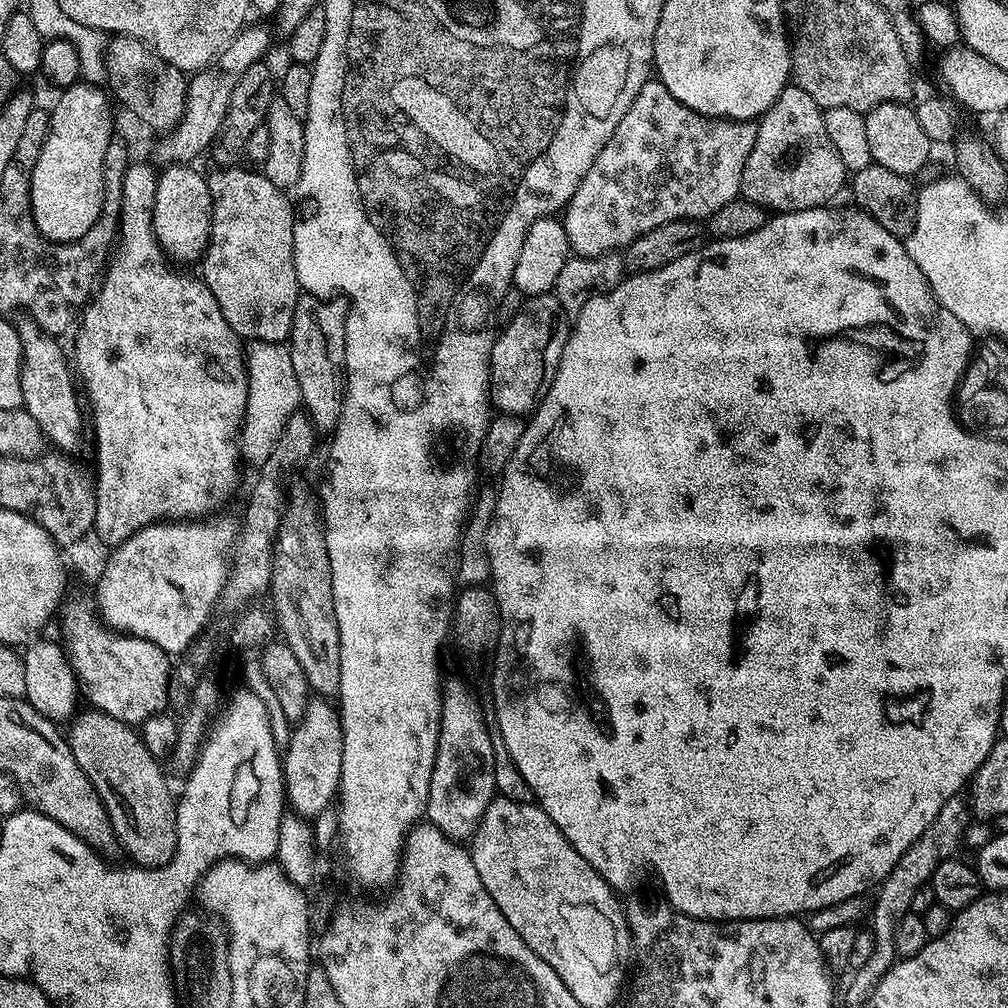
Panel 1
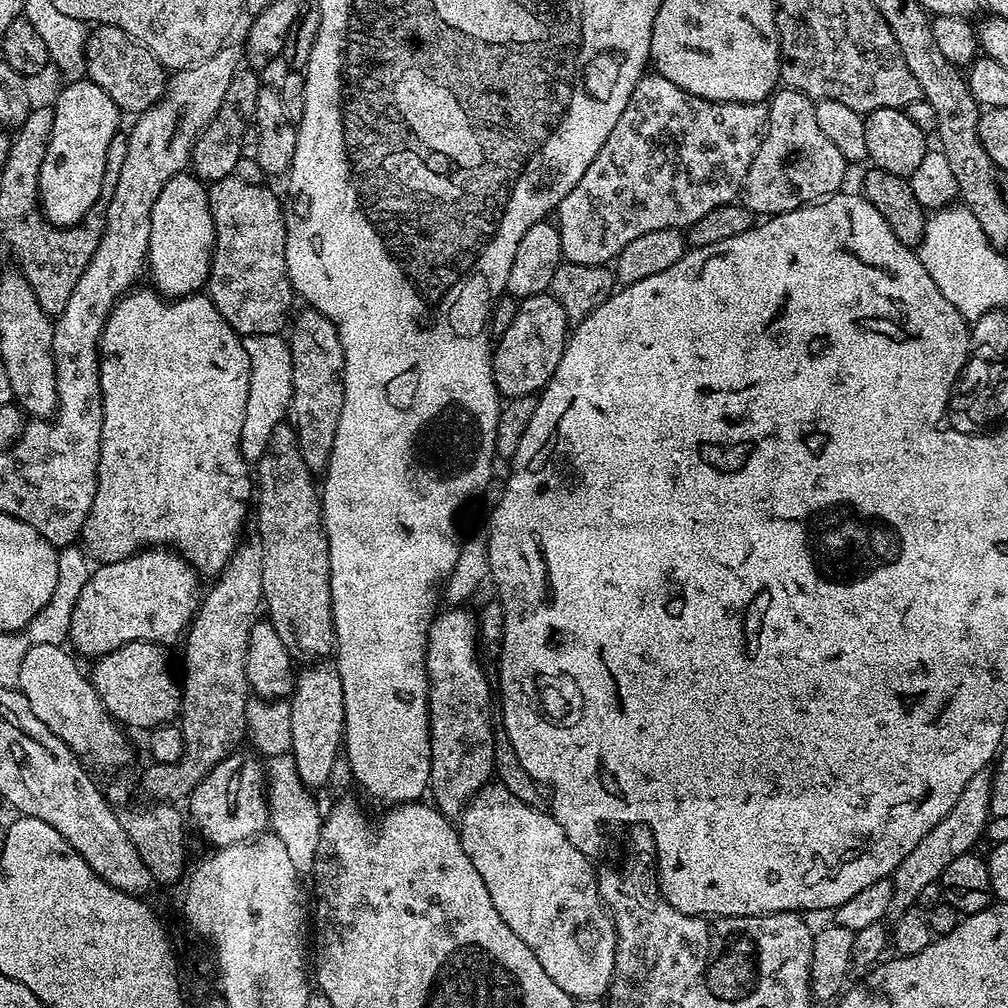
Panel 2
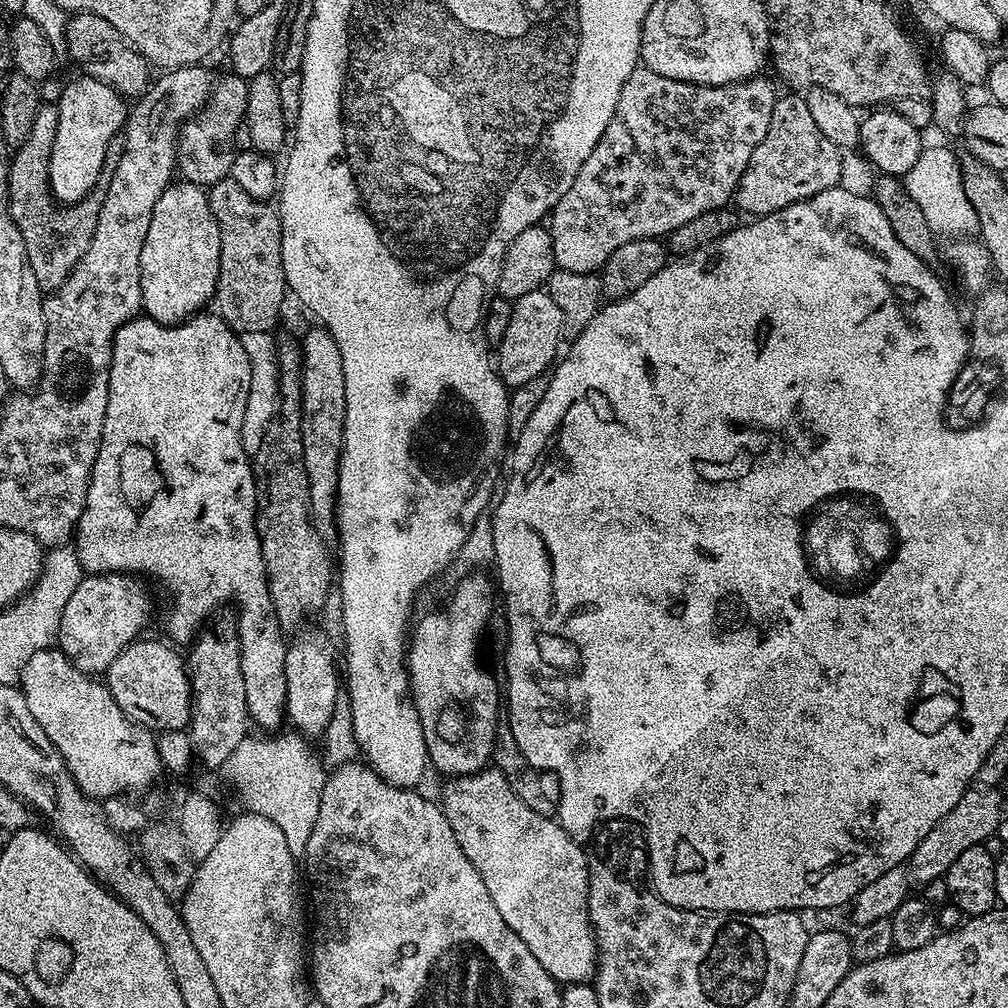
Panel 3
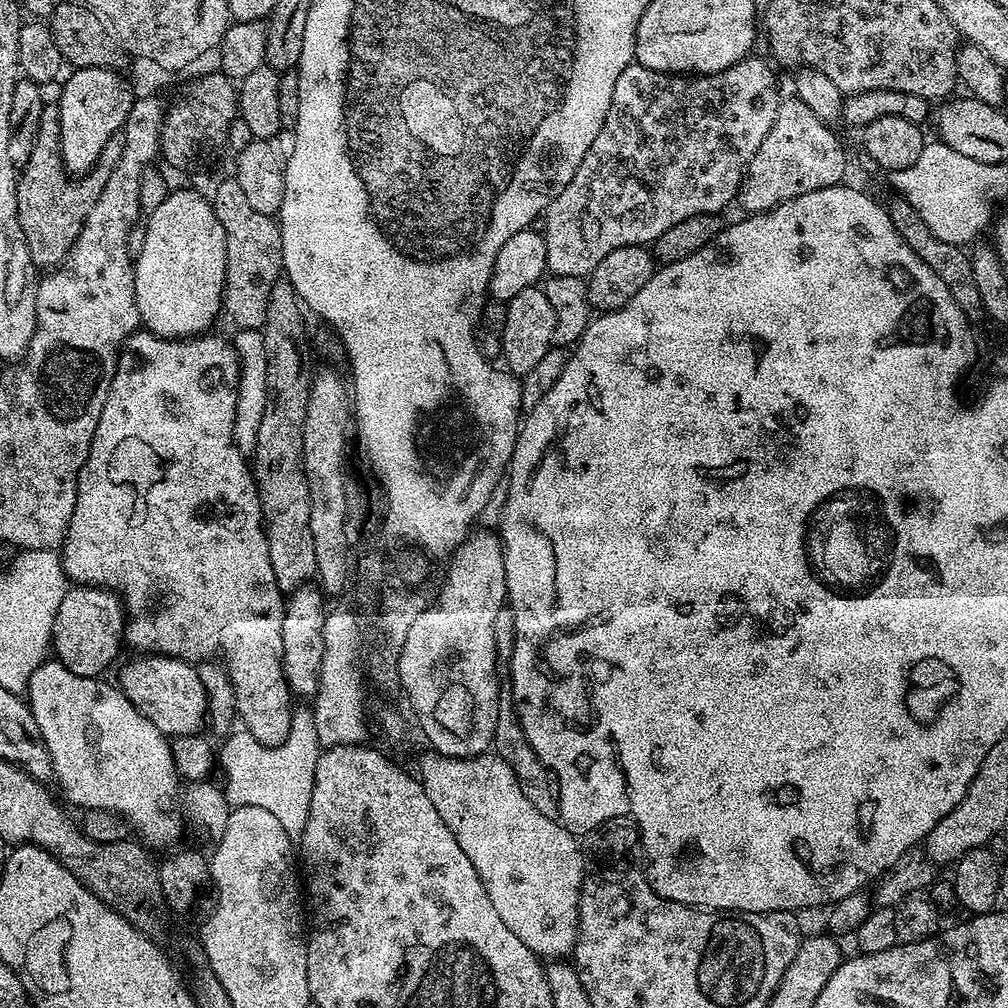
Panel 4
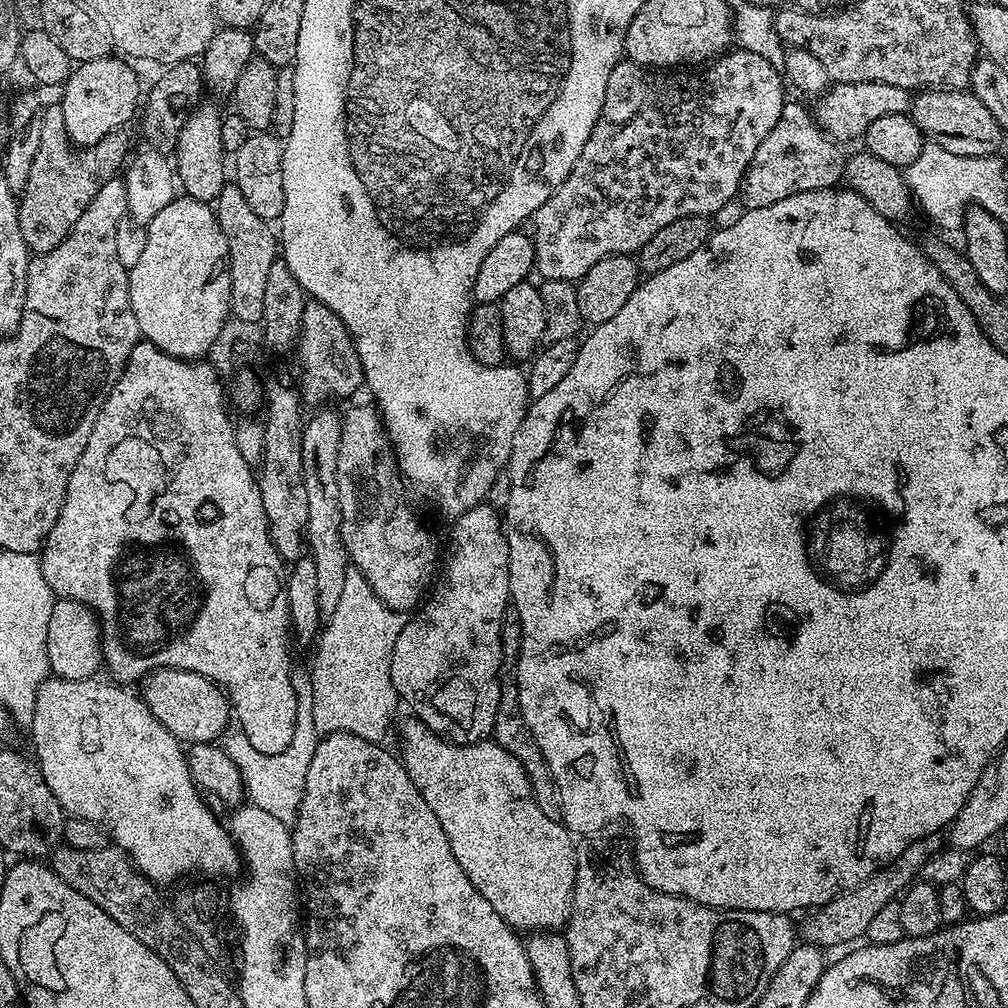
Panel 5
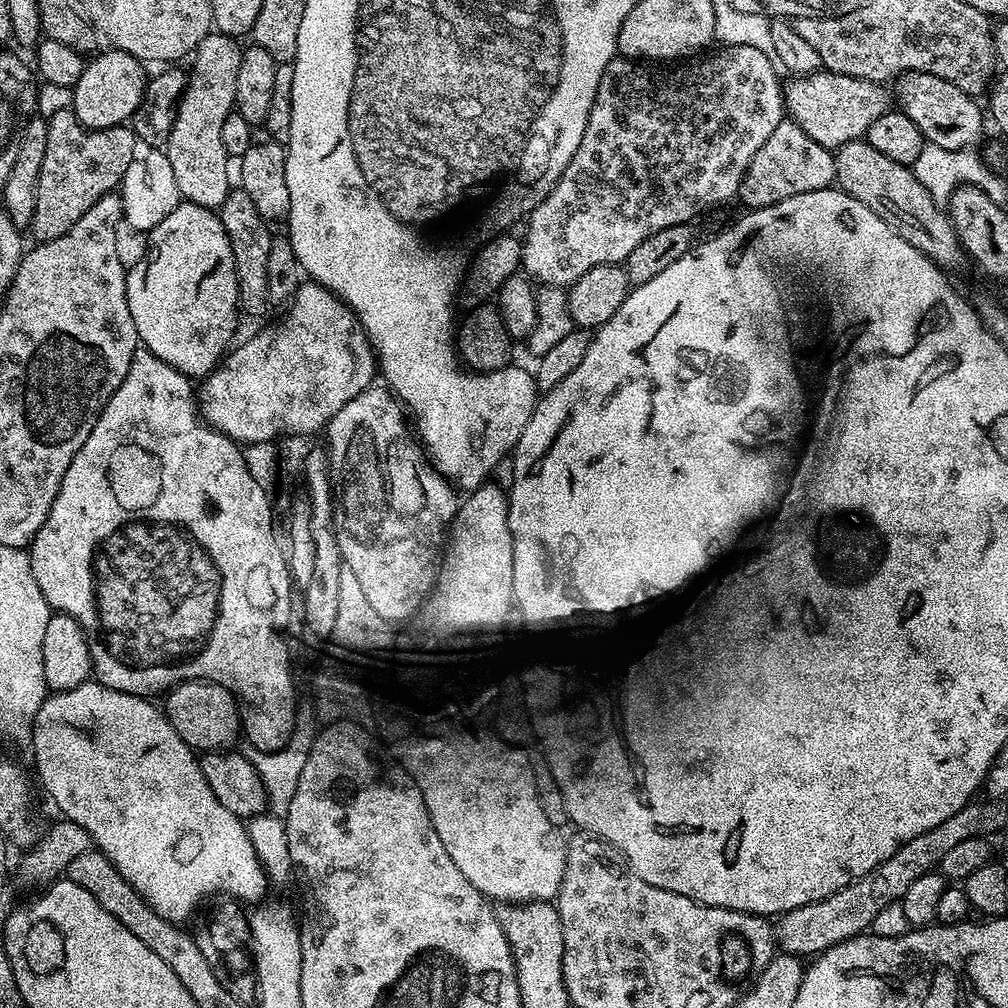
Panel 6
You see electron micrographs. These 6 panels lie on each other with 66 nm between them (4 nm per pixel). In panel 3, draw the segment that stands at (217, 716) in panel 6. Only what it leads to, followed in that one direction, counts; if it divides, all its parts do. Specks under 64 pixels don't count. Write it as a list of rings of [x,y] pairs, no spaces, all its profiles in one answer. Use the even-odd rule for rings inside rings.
[[[137,639],[114,658],[114,662],[106,673],[106,683],[114,702],[124,711],[135,724],[140,724],[143,728],[151,730],[153,733],[179,732],[189,727],[192,708],[191,682],[188,679],[186,660],[183,655],[179,656],[175,652],[175,647],[167,643],[159,644],[156,640]]]

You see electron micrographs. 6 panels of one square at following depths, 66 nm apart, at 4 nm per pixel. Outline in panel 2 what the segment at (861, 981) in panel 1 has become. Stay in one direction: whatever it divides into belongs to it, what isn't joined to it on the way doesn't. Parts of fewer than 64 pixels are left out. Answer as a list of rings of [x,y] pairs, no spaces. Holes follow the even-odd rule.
[[[985,770],[974,774],[974,778],[970,778],[970,782],[966,782],[966,790],[962,790],[962,794],[959,796],[958,802],[954,802],[950,814],[946,814],[946,818],[942,818],[942,822],[938,822],[938,826],[934,826],[934,830],[930,830],[930,834],[926,834],[926,838],[922,838],[922,842],[918,842],[918,846],[914,846],[914,850],[910,850],[910,854],[906,854],[906,858],[902,858],[902,862],[890,877],[892,897],[887,914],[889,921],[897,920],[899,916],[906,914],[906,910],[915,905],[918,894],[922,894],[922,889],[937,883],[942,870],[946,870],[946,866],[950,866],[950,862],[954,862],[954,858],[971,852],[977,847],[975,844],[979,842],[980,835],[983,834],[984,827],[987,826],[988,820],[990,821],[992,816],[991,793],[991,771]]]

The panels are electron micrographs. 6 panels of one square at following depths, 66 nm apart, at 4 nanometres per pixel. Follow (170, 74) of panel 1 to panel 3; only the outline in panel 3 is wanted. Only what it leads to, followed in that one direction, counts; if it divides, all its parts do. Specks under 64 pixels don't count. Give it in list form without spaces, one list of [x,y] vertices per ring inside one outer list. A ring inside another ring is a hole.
[[[93,12],[75,13],[67,21],[65,41],[68,43],[67,59],[72,59],[83,75],[106,82],[125,98],[139,98],[148,91],[153,69],[147,58],[133,44],[129,44],[122,34],[118,34],[118,30],[114,30],[106,18]]]

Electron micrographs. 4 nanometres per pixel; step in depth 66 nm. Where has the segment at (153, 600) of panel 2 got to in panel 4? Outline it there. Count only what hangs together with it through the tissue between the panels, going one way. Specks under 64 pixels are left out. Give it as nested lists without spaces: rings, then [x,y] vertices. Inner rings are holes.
[[[72,586],[54,614],[51,651],[66,670],[93,678],[104,674],[122,649],[126,613],[117,593],[106,588]]]

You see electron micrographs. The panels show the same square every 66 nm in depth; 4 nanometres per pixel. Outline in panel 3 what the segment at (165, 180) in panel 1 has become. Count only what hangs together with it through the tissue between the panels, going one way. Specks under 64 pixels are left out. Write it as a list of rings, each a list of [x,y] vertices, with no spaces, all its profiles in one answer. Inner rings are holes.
[[[169,184],[158,202],[154,202],[150,230],[146,230],[146,242],[142,242],[140,285],[143,315],[171,326],[183,324],[188,317],[207,309],[216,294],[219,265],[220,231],[210,210],[207,191],[199,184]]]

